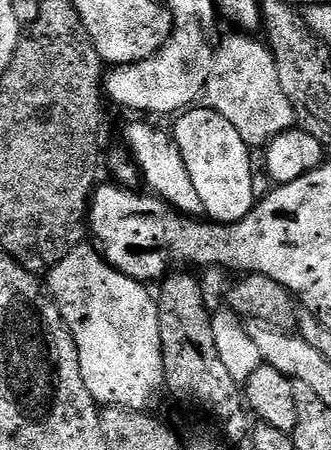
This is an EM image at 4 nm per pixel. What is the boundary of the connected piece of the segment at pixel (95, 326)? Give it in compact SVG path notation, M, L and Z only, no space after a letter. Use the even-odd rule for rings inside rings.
M82 245L71 249L71 253L67 253L67 257L63 257L63 261L59 261L59 265L55 265L53 270L47 275L47 290L57 307L61 310L61 316L65 319L65 324L69 326L69 332L73 335L73 340L77 346L79 353L79 369L83 373L83 385L87 385L87 393L91 393L91 397L99 405L105 407L126 407L129 410L145 411L157 395L157 390L162 390L165 382L165 370L163 369L163 353L161 352L161 342L159 341L159 313L157 312L157 301L154 292L149 292L144 282L139 279L127 277L117 267L112 267L105 256L101 254L96 246Z

